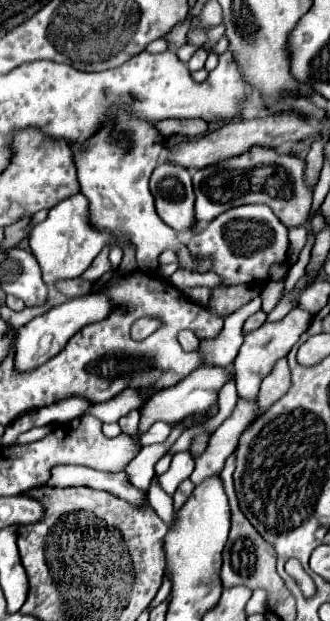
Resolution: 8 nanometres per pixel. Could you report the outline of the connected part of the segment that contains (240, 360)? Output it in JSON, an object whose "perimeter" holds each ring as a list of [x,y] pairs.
{"perimeter":[[[294,308],[286,318],[278,320],[278,322],[268,322],[268,324],[260,326],[258,330],[244,336],[244,344],[240,346],[240,352],[234,360],[238,398],[246,398],[246,400],[258,398],[262,378],[266,378],[266,374],[270,374],[270,370],[274,368],[278,358],[284,358],[290,352],[290,348],[298,342],[298,338],[306,330],[306,326],[310,326],[310,320],[312,320],[310,312],[306,312],[302,308]]]}

